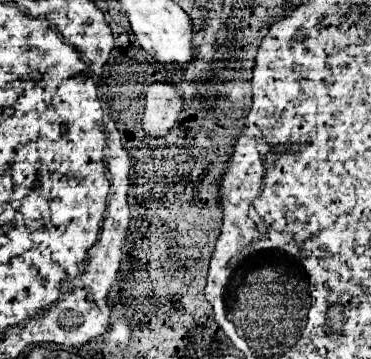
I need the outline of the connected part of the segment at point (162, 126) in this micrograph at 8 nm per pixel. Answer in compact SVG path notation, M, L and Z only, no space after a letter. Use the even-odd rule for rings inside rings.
M151 84L145 96L145 112L143 112L143 132L149 138L165 136L177 122L179 112L183 110L183 100L179 94L179 86L175 84Z

